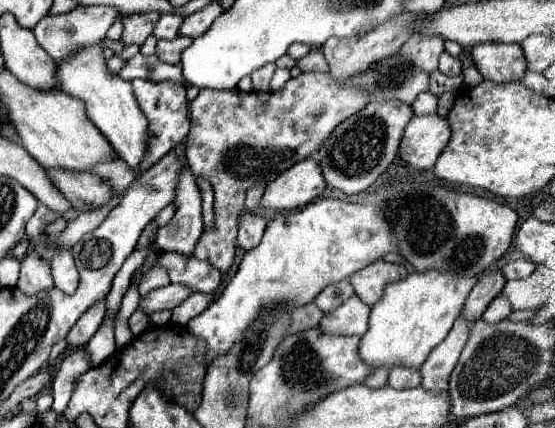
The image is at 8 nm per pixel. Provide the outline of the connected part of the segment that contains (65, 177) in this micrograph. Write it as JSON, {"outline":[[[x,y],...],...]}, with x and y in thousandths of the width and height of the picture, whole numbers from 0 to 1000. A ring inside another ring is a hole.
{"outline":[[[88,390],[81,404],[88,404],[88,418],[114,451],[114,460],[121,460],[132,484],[146,484],[150,493],[182,484],[204,460],[196,437],[168,404],[124,400],[110,390]]]}

